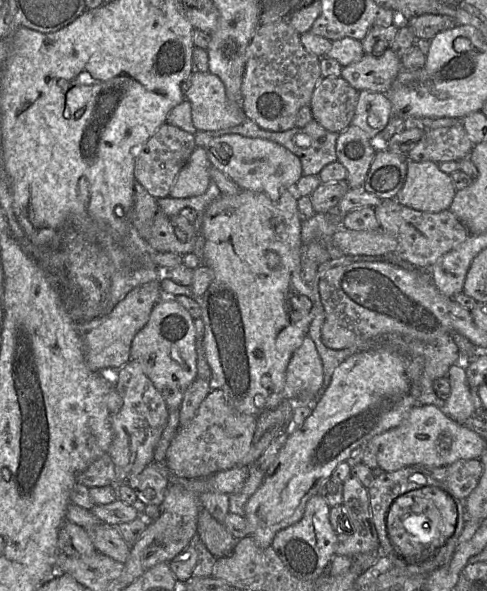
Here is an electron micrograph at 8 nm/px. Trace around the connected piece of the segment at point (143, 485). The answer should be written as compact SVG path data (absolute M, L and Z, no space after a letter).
M153 463L138 475L130 478L128 484L135 491L137 499L145 505L158 506L163 502L170 485L168 478L160 473Z

